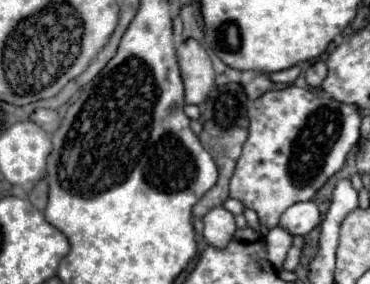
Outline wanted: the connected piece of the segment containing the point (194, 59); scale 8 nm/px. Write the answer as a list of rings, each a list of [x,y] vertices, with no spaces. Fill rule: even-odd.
[[[185,40],[177,46],[181,76],[185,82],[185,104],[201,104],[213,88],[213,66],[205,48],[197,40]]]

